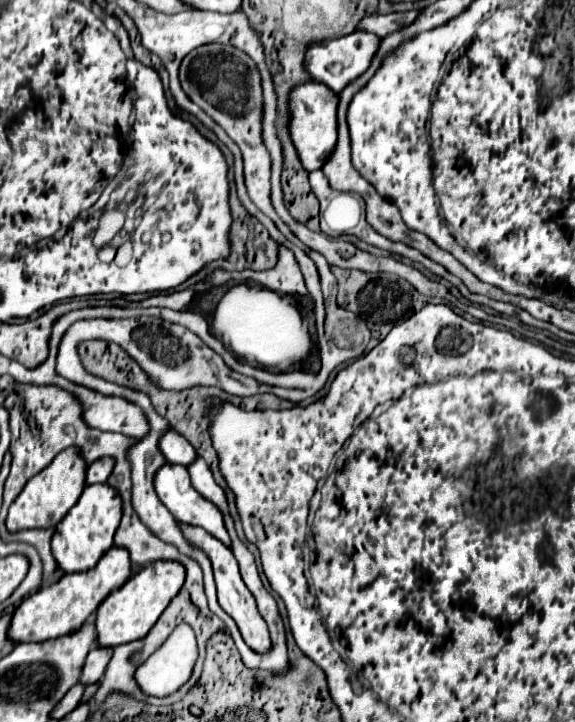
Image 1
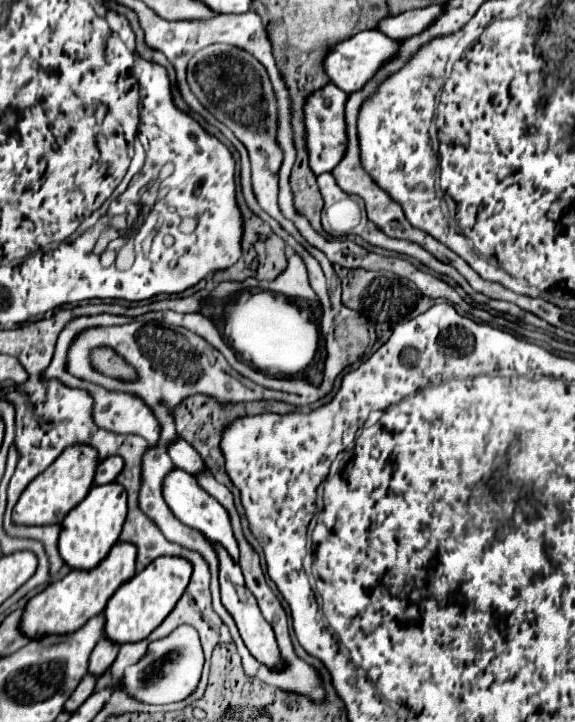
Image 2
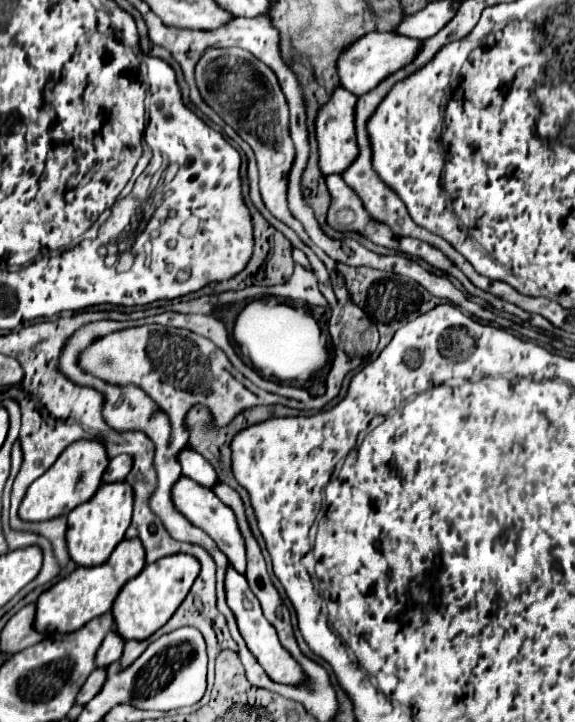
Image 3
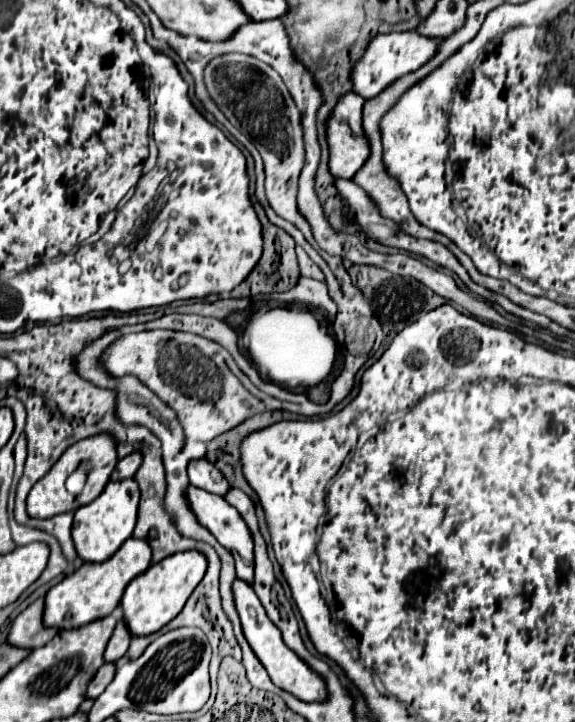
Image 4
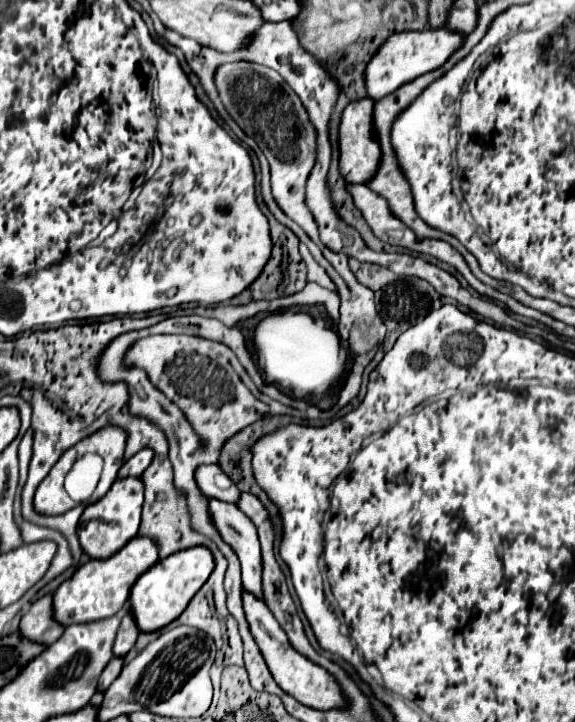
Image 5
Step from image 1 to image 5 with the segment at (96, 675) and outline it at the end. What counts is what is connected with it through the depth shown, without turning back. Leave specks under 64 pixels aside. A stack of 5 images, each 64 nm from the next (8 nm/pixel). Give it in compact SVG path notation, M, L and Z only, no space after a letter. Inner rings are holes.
M128 606L128 612L126 612L126 616L122 618L122 624L120 624L120 630L118 630L118 636L116 636L114 656L124 656L124 654L128 654L128 652L134 648L138 634L140 634L140 628L136 626L136 622L134 622L134 618L132 618L132 612L130 612L130 606Z

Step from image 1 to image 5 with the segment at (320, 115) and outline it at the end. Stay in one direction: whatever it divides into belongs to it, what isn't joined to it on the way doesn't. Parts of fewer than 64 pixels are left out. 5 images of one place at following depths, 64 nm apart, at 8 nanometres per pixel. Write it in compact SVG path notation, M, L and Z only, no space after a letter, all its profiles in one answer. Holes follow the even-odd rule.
M364 98L358 102L352 102L344 110L344 118L340 124L340 170L344 178L352 184L364 184L372 172L376 172L376 164L380 164L380 142L372 136L372 112L374 112L374 100Z

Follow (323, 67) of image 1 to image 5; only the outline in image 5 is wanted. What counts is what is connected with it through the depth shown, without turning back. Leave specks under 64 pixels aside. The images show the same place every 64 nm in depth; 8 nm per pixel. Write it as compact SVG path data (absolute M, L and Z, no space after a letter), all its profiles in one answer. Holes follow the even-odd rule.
M426 28L420 32L400 32L386 40L386 44L380 48L380 52L368 62L366 68L366 90L368 96L374 100L380 100L392 92L396 92L406 82L416 80L418 76L432 72L448 62L448 58L460 50L460 44L464 44L464 34L456 30L434 30Z

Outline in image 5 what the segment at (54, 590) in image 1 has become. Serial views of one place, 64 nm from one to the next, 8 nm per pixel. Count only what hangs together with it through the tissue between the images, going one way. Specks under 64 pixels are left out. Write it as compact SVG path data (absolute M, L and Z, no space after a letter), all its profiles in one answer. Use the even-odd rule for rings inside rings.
M136 536L110 558L104 560L90 560L80 566L72 578L60 584L54 592L54 618L64 624L82 624L94 620L106 620L118 614L130 598L132 584L154 564L158 562L158 544L148 536Z

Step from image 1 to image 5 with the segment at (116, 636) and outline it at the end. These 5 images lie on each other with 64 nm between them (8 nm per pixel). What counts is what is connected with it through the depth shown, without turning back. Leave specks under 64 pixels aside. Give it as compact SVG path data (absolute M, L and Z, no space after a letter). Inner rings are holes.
M192 546L156 562L148 572L144 572L144 576L136 580L130 592L132 614L136 618L138 628L142 632L152 632L174 622L186 610L194 594L206 584L212 570L214 570L214 556L204 546Z

